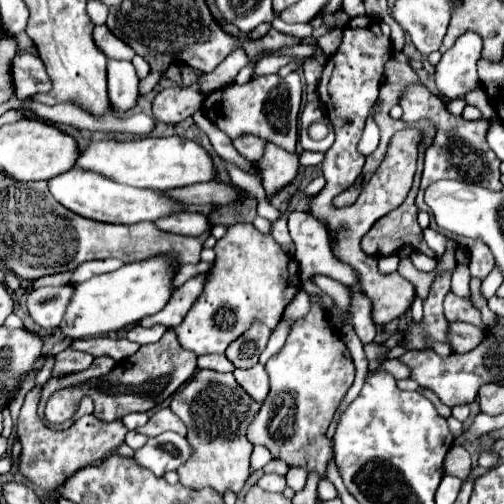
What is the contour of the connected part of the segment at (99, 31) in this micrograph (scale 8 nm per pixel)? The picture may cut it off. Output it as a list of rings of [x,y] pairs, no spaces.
[[[104,24],[94,28],[94,42],[108,58],[116,58],[116,60],[132,60],[134,58],[134,50],[128,44],[124,44],[122,40],[118,40]]]

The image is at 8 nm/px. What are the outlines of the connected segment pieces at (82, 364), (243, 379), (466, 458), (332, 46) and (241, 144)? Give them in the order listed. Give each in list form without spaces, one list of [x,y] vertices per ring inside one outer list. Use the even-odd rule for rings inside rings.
[[[72,348],[62,350],[60,354],[56,354],[56,364],[54,364],[54,372],[52,374],[68,374],[68,372],[78,372],[78,370],[86,370],[86,366],[90,366],[90,362],[94,360],[94,356],[86,354],[86,352],[78,352]]]
[[[256,364],[252,366],[250,370],[240,370],[236,368],[234,370],[234,376],[238,380],[238,384],[254,398],[254,400],[264,400],[266,398],[266,392],[270,392],[270,380],[266,376],[266,368],[264,364]]]
[[[452,446],[452,450],[446,456],[446,462],[444,462],[444,472],[452,474],[460,480],[466,480],[470,470],[472,470],[470,454],[462,446]]]
[[[332,30],[332,32],[328,32],[326,36],[318,38],[316,42],[318,42],[318,46],[324,50],[324,54],[330,56],[330,54],[340,46],[340,42],[342,42],[342,30]]]
[[[242,136],[242,138],[236,138],[236,140],[234,140],[236,150],[238,150],[244,158],[248,158],[248,160],[260,160],[266,144],[268,144],[266,140],[260,140],[260,138],[256,138],[256,136]]]

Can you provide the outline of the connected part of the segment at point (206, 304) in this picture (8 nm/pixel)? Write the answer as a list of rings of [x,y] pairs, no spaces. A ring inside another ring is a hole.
[[[248,222],[228,226],[224,238],[216,242],[214,252],[216,260],[202,296],[188,310],[182,324],[174,326],[180,346],[198,356],[224,352],[228,344],[250,330],[254,322],[262,322],[274,330],[284,308],[302,286],[298,262],[284,252],[272,236],[258,232]]]

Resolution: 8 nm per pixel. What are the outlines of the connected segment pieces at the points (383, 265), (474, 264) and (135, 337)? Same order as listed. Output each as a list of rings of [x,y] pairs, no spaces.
[[[394,254],[394,256],[386,256],[386,258],[380,258],[378,260],[378,268],[380,268],[380,272],[382,274],[390,274],[390,272],[396,272],[396,268],[398,268],[398,254]]]
[[[458,242],[470,252],[470,276],[472,278],[486,278],[488,272],[494,268],[494,256],[490,248],[482,242]]]
[[[156,324],[156,326],[150,326],[150,328],[144,328],[144,326],[135,325],[127,333],[126,338],[132,342],[138,344],[150,344],[150,342],[156,342],[164,336],[168,328],[162,326],[162,324]]]

